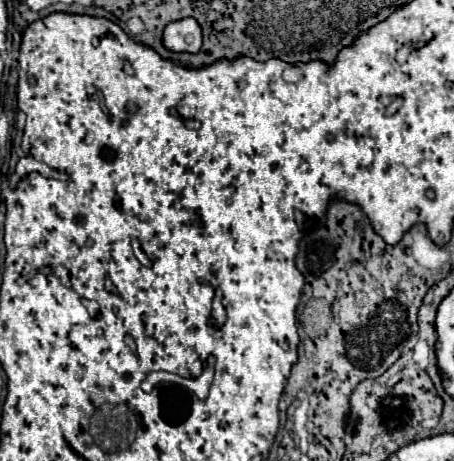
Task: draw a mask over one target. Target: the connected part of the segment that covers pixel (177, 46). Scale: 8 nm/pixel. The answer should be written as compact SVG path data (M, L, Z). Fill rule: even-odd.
M184 18L178 22L170 22L164 28L164 46L170 52L188 52L196 54L202 46L202 30L194 18Z

